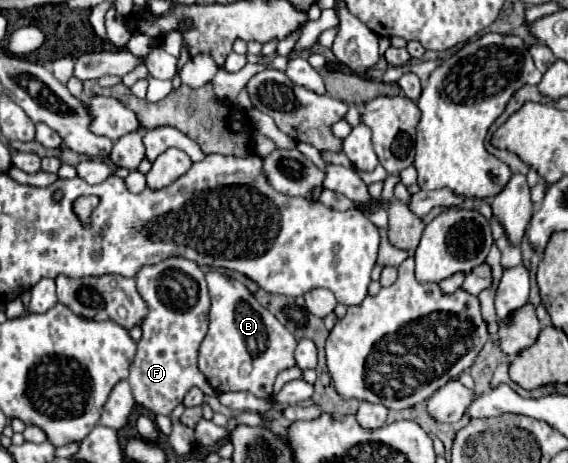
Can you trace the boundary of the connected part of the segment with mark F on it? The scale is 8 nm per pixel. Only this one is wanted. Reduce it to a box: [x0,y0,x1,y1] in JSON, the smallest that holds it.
[128,256,216,416]

